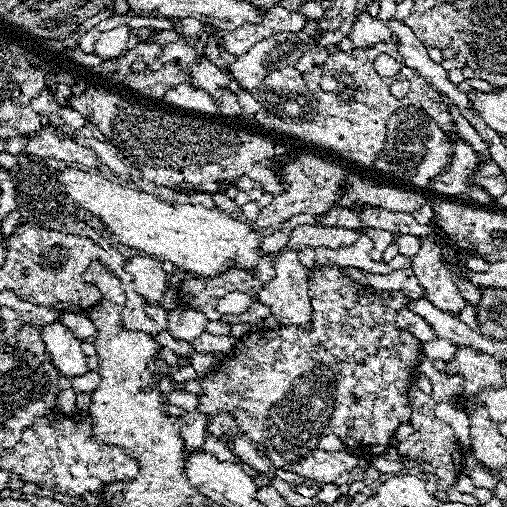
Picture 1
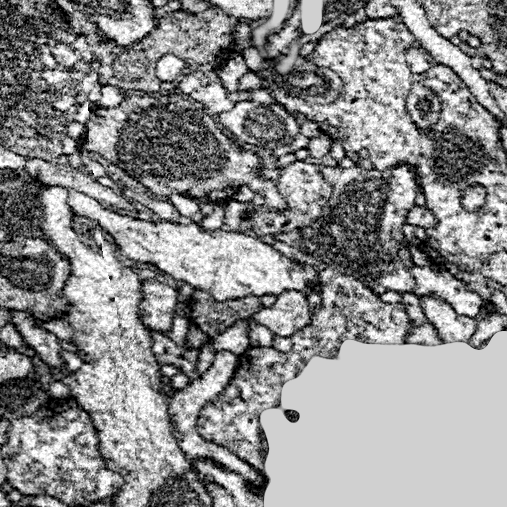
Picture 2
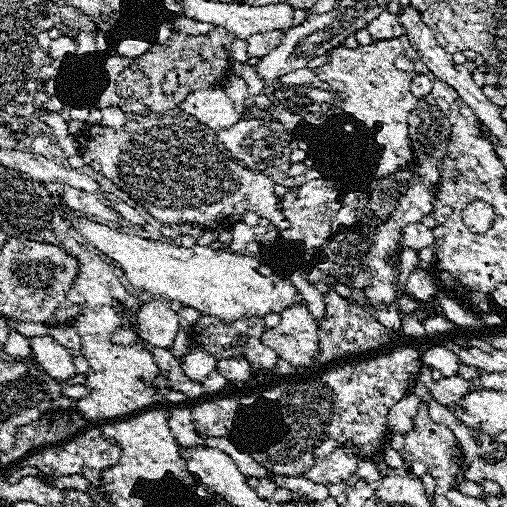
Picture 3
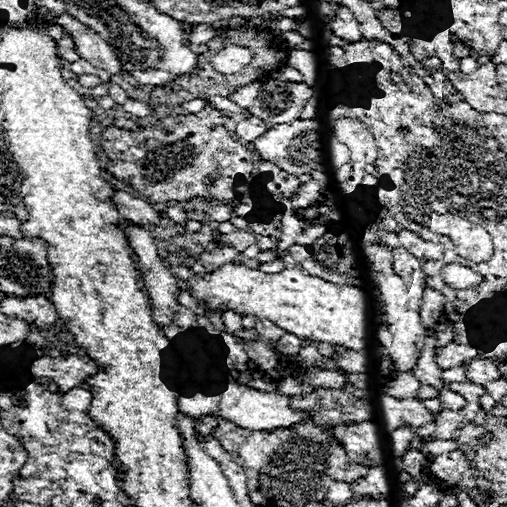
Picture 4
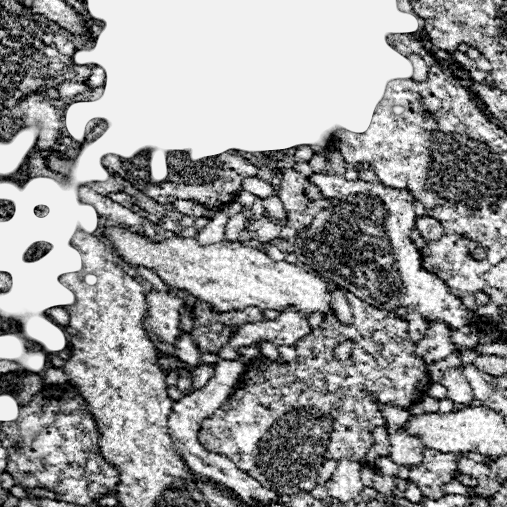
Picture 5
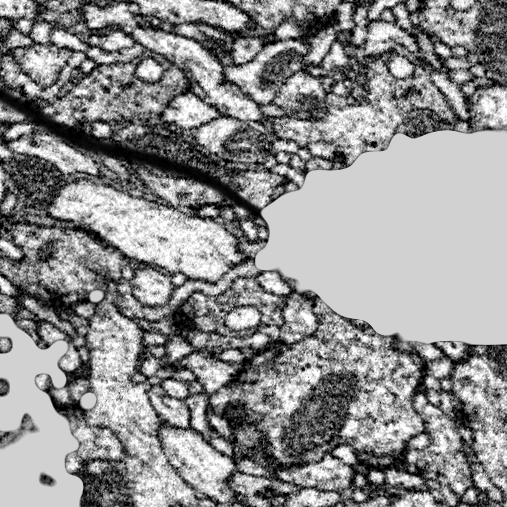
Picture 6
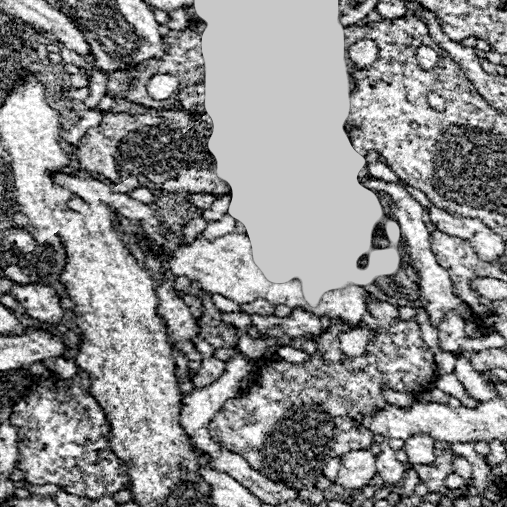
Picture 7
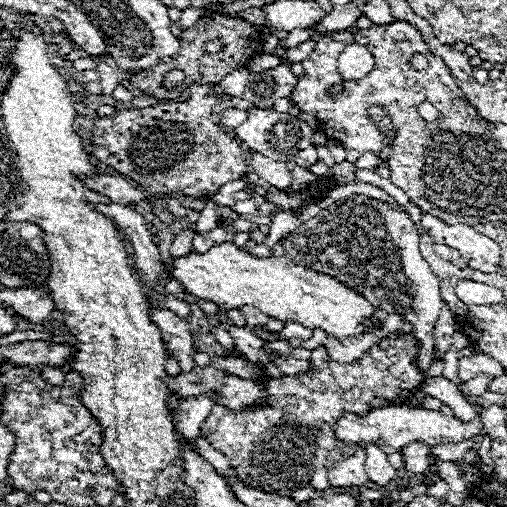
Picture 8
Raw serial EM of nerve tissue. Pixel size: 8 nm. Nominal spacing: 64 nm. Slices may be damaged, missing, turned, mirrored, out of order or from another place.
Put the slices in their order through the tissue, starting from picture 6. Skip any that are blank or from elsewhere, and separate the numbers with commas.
6, 1, 3, 2, 5, 7, 8, 4

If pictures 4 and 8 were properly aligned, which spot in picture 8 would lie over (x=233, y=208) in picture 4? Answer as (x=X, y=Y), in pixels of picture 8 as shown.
(x=224, y=195)

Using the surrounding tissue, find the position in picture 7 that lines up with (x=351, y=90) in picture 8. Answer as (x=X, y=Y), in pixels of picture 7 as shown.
(x=361, y=83)

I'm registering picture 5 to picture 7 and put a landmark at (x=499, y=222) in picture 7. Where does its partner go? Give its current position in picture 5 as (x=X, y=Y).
(x=489, y=229)

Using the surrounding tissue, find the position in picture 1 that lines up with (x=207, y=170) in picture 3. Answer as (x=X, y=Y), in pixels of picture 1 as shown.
(x=199, y=131)

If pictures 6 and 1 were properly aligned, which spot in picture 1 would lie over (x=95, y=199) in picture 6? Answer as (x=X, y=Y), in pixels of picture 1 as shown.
(x=85, y=184)

